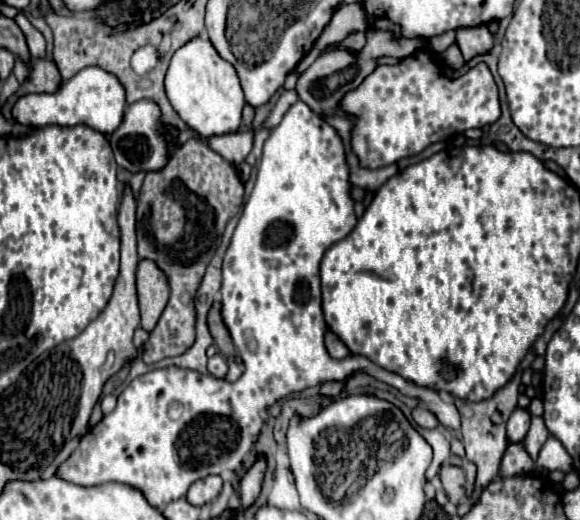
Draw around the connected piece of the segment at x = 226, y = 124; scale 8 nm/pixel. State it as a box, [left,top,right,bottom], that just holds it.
[166,37,246,143]

